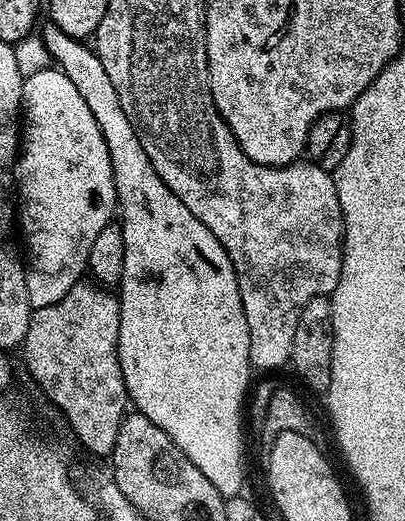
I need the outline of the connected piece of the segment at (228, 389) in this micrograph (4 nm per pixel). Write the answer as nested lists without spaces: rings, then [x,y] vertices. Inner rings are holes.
[[[52,23],[44,25],[41,26],[41,29],[43,29],[40,29],[40,36],[43,43],[48,47],[51,62],[61,69],[64,75],[68,75],[68,79],[72,79],[72,83],[76,83],[76,91],[80,91],[84,103],[88,103],[88,111],[92,111],[92,115],[104,135],[104,143],[108,143],[108,155],[114,172],[116,209],[120,217],[122,213],[120,224],[124,235],[124,271],[120,282],[122,310],[120,311],[120,335],[118,336],[118,362],[122,368],[127,398],[132,402],[133,408],[137,412],[143,413],[148,419],[152,419],[152,423],[156,423],[156,427],[160,427],[160,431],[168,434],[172,443],[176,443],[176,447],[180,447],[180,451],[184,451],[184,455],[188,455],[188,459],[192,459],[192,463],[196,463],[196,467],[200,467],[200,471],[204,471],[208,483],[212,483],[212,487],[216,487],[216,491],[220,491],[223,498],[232,498],[243,492],[244,487],[242,485],[247,484],[248,481],[248,477],[242,474],[242,469],[238,469],[238,461],[239,456],[244,452],[244,445],[242,445],[242,400],[246,397],[246,388],[250,385],[250,373],[252,374],[248,319],[244,315],[244,307],[240,299],[234,268],[224,251],[224,247],[216,239],[216,235],[212,235],[212,231],[208,231],[208,227],[204,227],[204,223],[200,223],[200,219],[196,219],[196,215],[192,215],[192,211],[188,211],[188,207],[184,207],[184,203],[180,203],[180,199],[176,199],[176,195],[164,183],[164,179],[160,179],[160,175],[156,175],[156,171],[132,127],[132,123],[128,123],[128,115],[124,115],[124,107],[120,107],[120,95],[116,95],[116,87],[112,87],[112,79],[108,79],[108,75],[104,71],[104,63],[100,63],[100,59],[95,55],[93,48],[85,40],[72,35],[64,35],[64,31],[60,31]]]

